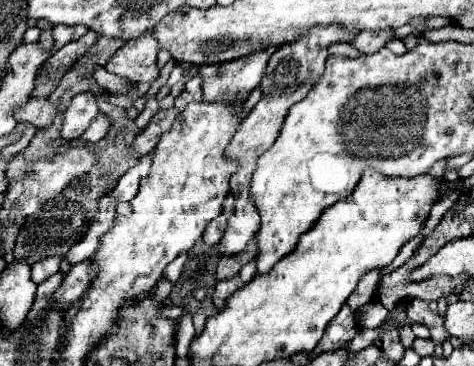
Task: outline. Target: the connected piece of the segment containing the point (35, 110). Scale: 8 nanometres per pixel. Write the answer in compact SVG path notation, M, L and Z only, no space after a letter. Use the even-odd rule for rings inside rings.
M32 97L32 101L28 101L28 105L24 105L24 109L16 111L16 121L32 123L36 129L46 129L52 125L52 121L58 113L60 113L58 107L52 105L48 99Z

